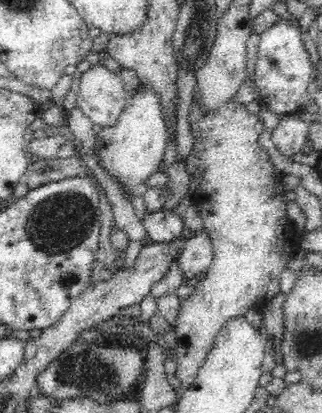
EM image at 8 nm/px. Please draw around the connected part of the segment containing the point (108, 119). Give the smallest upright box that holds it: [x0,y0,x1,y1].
[77,64,128,127]

